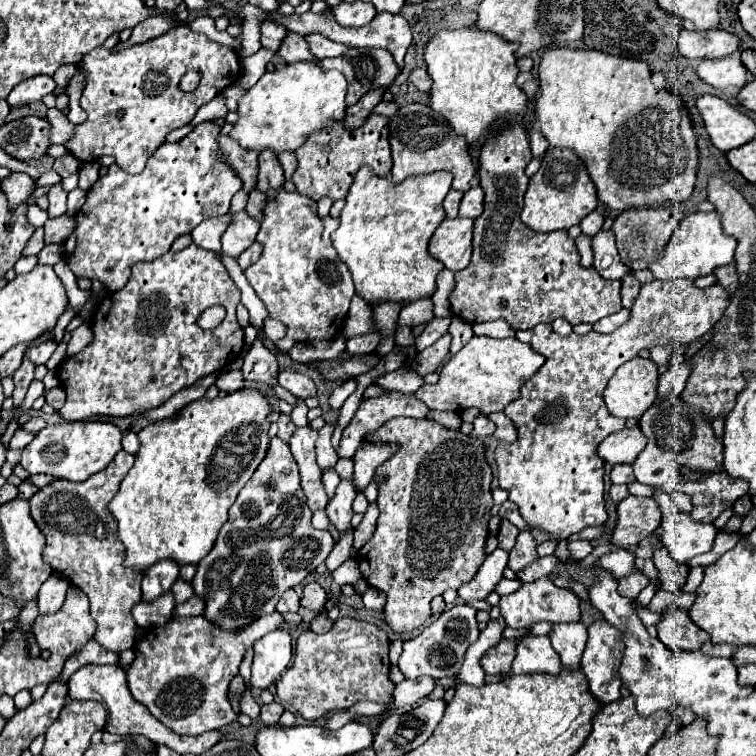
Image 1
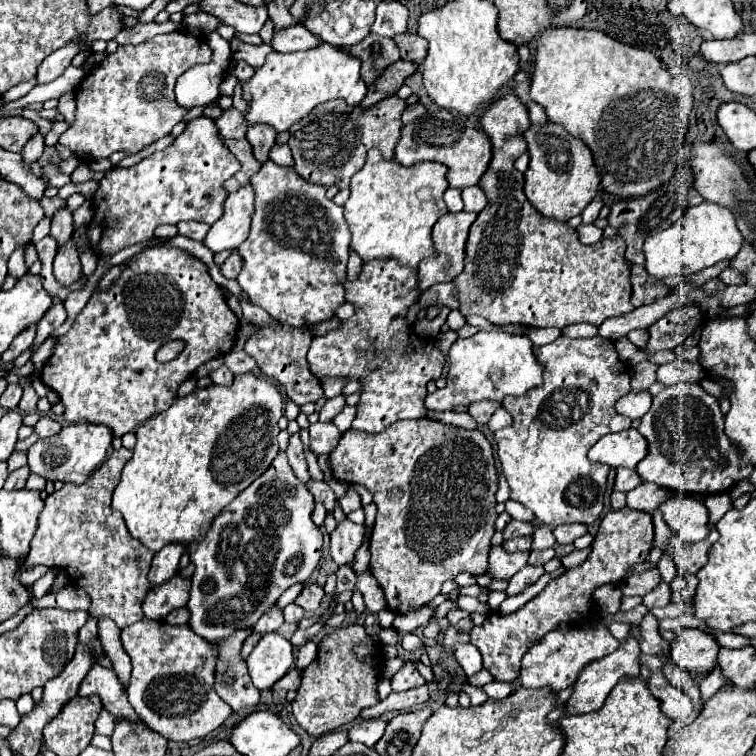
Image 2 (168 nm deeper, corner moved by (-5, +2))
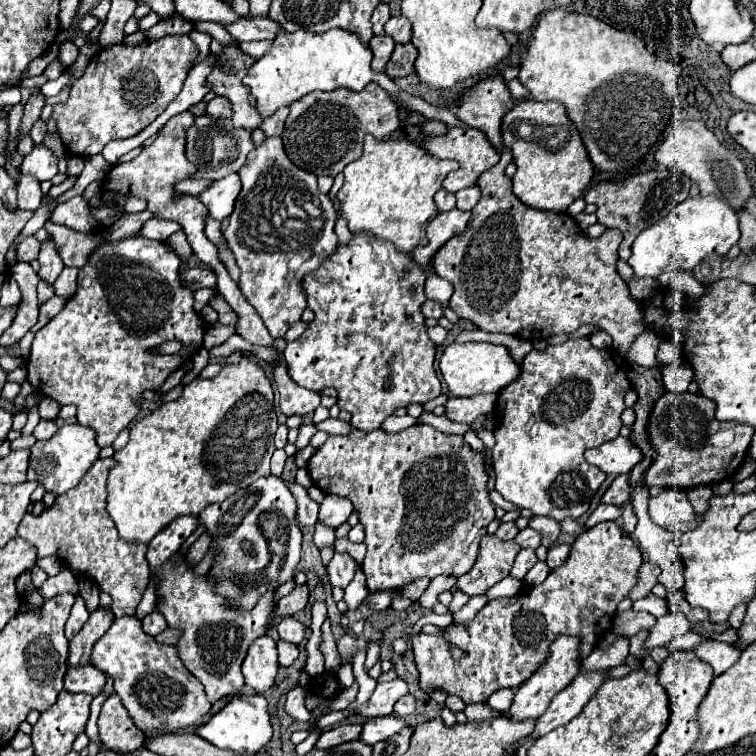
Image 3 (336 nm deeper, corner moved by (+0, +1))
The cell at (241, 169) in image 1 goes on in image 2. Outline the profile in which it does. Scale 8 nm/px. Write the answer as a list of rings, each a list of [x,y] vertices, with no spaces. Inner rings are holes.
[[[236,108],[224,110],[224,114],[216,120],[216,126],[222,132],[222,136],[228,140],[244,140],[246,138],[248,122],[244,120],[244,112],[238,112]]]

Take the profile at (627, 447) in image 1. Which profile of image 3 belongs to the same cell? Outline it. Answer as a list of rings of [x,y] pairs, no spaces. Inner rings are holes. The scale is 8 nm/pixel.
[[[615,437],[597,449],[587,449],[585,461],[607,475],[621,475],[641,461],[641,451],[627,437]]]

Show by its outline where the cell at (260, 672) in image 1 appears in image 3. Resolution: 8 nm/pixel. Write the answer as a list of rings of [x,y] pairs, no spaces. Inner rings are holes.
[[[267,635],[255,639],[243,661],[245,685],[257,693],[265,693],[275,683],[277,669],[277,643]]]

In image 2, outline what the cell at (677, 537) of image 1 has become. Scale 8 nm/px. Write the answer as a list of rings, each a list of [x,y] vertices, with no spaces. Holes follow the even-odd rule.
[[[670,498],[662,502],[660,512],[672,532],[680,534],[686,542],[698,542],[708,536],[708,510],[694,498]],[[686,500],[686,502],[682,502]]]

